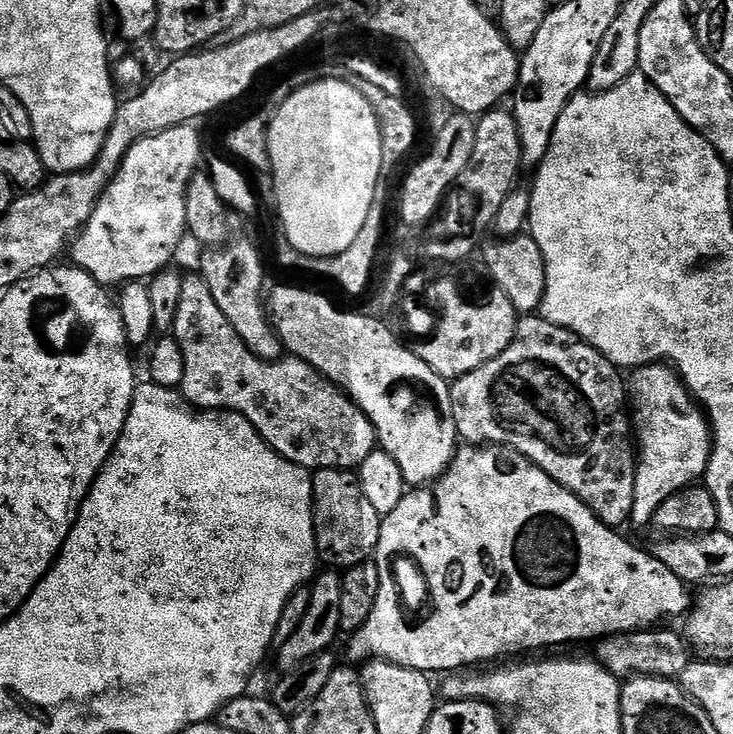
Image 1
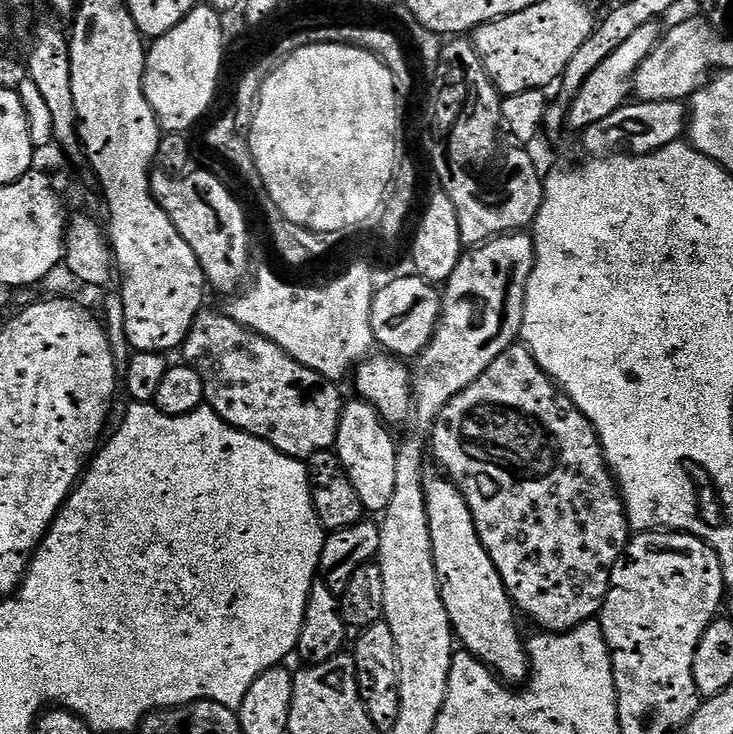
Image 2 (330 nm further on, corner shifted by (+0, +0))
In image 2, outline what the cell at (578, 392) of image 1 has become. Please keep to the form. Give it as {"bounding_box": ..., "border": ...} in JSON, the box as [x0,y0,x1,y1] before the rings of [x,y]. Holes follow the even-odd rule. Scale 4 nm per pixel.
{"bounding_box":[430,346,630,632],"border":[[[513,346],[507,348],[498,358],[494,358],[494,362],[490,362],[490,366],[486,371],[471,384],[470,387],[462,390],[454,398],[450,398],[448,405],[442,409],[439,416],[436,417],[434,423],[431,425],[430,431],[432,431],[432,444],[430,440],[430,450],[436,454],[436,460],[440,464],[444,464],[443,471],[447,473],[449,477],[458,485],[461,492],[463,492],[466,502],[470,506],[472,511],[472,517],[474,518],[474,526],[478,530],[478,538],[482,542],[482,546],[490,554],[490,558],[494,562],[494,566],[498,570],[498,574],[502,578],[502,582],[506,586],[509,596],[512,597],[512,603],[521,613],[524,612],[537,624],[537,629],[545,632],[568,632],[572,628],[577,628],[580,624],[589,623],[599,613],[600,608],[604,604],[604,599],[608,593],[608,587],[610,586],[610,578],[612,577],[612,567],[620,561],[621,556],[624,554],[625,548],[630,543],[630,529],[628,527],[628,514],[624,511],[624,502],[622,495],[618,487],[618,481],[611,468],[608,467],[608,459],[604,457],[604,447],[600,444],[600,435],[597,434],[596,428],[586,418],[586,414],[582,414],[576,409],[576,403],[572,401],[565,392],[563,392],[557,385],[556,381],[544,372],[540,368],[540,363],[532,357],[531,352],[524,346]]]}

